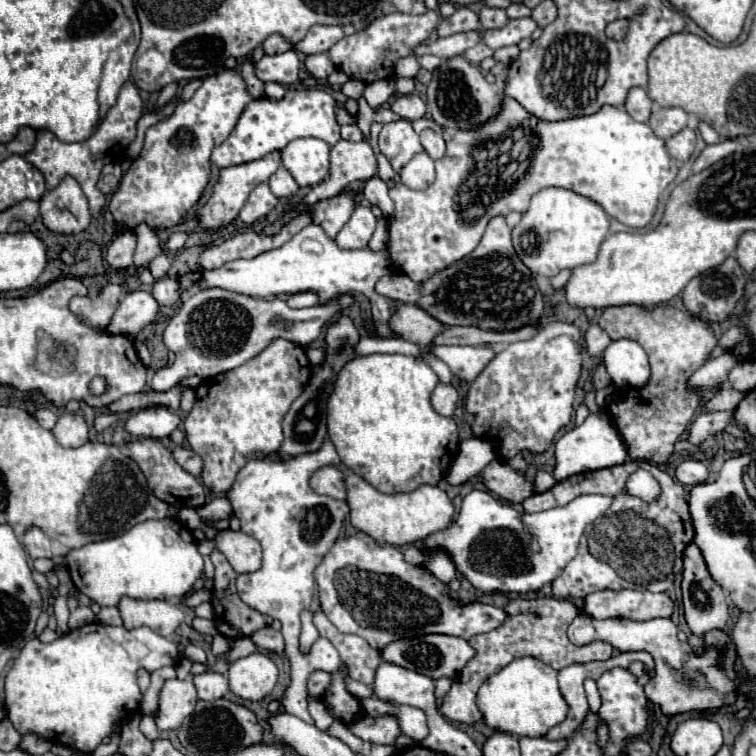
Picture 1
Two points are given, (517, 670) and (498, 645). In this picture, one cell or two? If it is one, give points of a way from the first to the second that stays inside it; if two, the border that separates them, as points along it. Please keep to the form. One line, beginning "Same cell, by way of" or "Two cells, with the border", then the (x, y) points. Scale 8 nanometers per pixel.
Two cells, with the border (480, 687), (488, 680), (488, 677), (498, 673), (506, 665), (520, 657), (536, 657), (542, 663), (552, 666), (552, 669), (555, 669), (557, 672)

